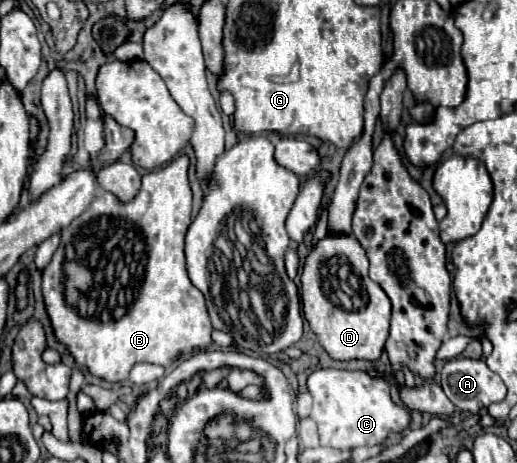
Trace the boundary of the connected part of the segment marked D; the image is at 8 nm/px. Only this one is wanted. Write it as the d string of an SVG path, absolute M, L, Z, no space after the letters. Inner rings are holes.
M326 235L314 251L310 251L304 271L302 271L302 305L304 305L304 317L310 323L310 329L318 335L320 345L326 349L326 353L332 359L340 361L350 361L350 359L368 359L376 361L382 355L384 343L388 339L388 329L390 329L390 299L382 291L382 287L374 281L368 279L368 257L362 245L356 241L352 235ZM332 257L346 257L346 261L354 261L354 275L360 279L360 285L365 289L368 299L362 309L356 311L346 311L342 307L336 307L328 301L328 297L322 293L322 283L320 283L320 273L318 269L322 267L324 261Z

